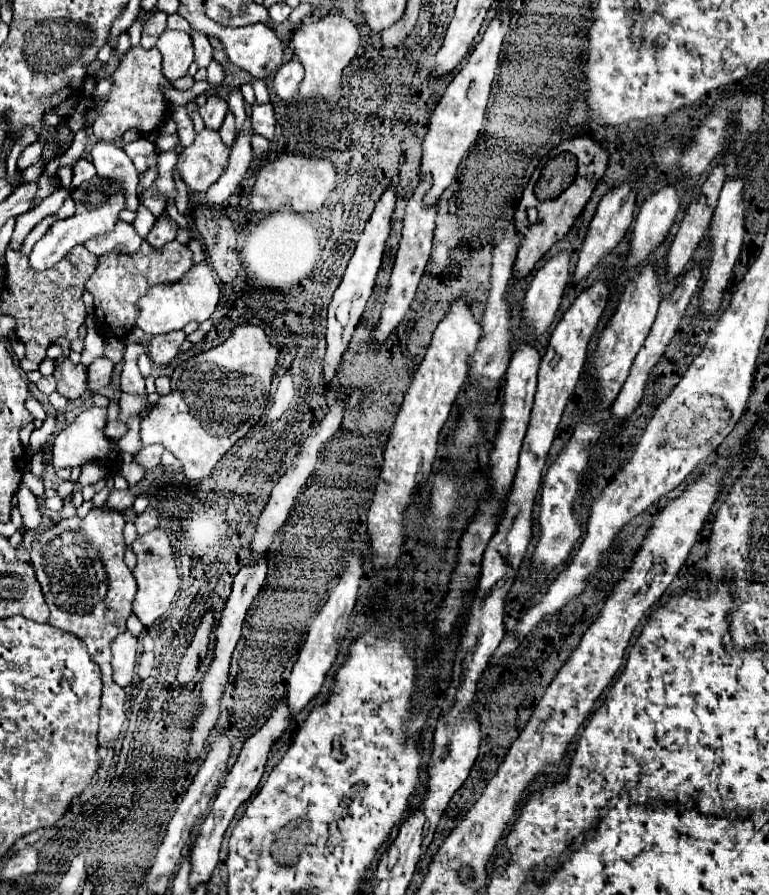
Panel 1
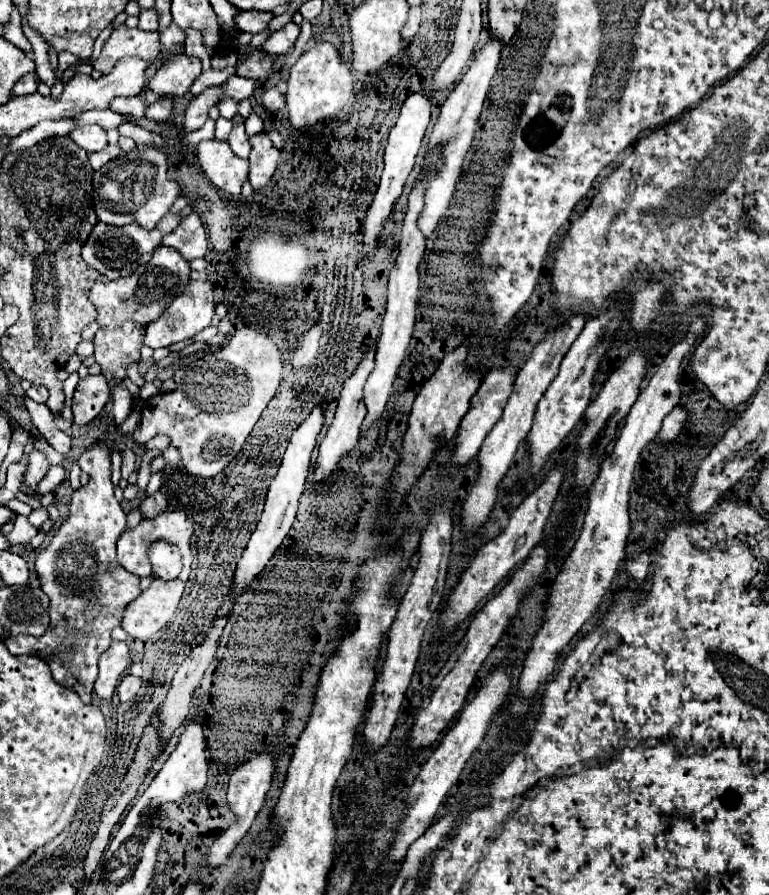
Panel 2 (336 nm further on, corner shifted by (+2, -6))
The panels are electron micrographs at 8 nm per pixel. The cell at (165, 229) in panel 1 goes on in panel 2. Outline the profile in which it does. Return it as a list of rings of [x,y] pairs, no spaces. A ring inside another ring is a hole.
[[[190,213],[188,217],[184,217],[182,223],[172,233],[164,235],[162,245],[178,249],[182,257],[188,261],[196,257],[204,257],[208,251],[208,239],[200,217],[196,213]]]

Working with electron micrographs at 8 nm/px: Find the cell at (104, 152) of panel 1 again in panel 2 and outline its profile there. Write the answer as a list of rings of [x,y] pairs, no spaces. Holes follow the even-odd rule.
[[[90,125],[90,127],[78,127],[70,133],[72,141],[82,147],[84,151],[102,151],[108,145],[106,139],[106,131],[100,129],[98,125]]]

